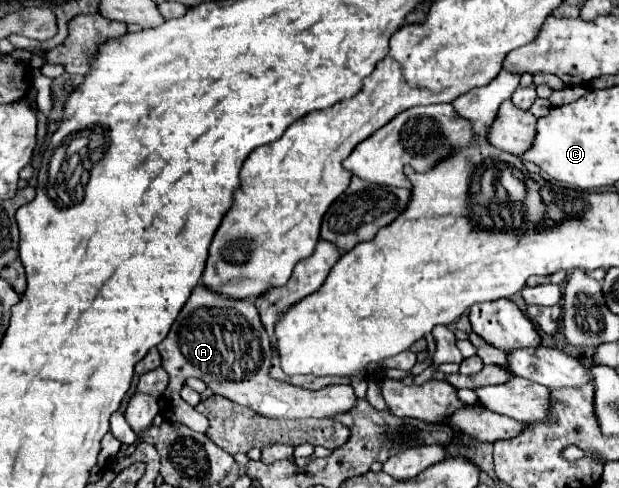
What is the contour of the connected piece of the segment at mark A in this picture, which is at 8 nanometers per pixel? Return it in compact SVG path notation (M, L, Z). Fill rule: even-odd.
M199 284L173 322L167 338L157 346L163 358L163 368L171 378L167 390L159 398L161 416L171 422L181 420L177 418L179 390L189 376L199 376L199 380L203 380L215 394L225 396L235 404L247 406L265 418L331 418L355 408L357 396L351 386L305 390L287 382L271 380L271 348L267 340L267 332L253 302L223 300L223 296L213 296L213 292L207 292L207 288Z

